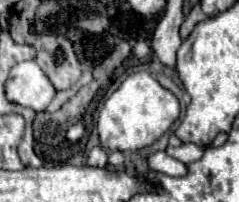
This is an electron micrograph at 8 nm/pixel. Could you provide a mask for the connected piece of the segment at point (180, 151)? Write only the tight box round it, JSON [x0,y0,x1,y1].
[166,143,204,165]

